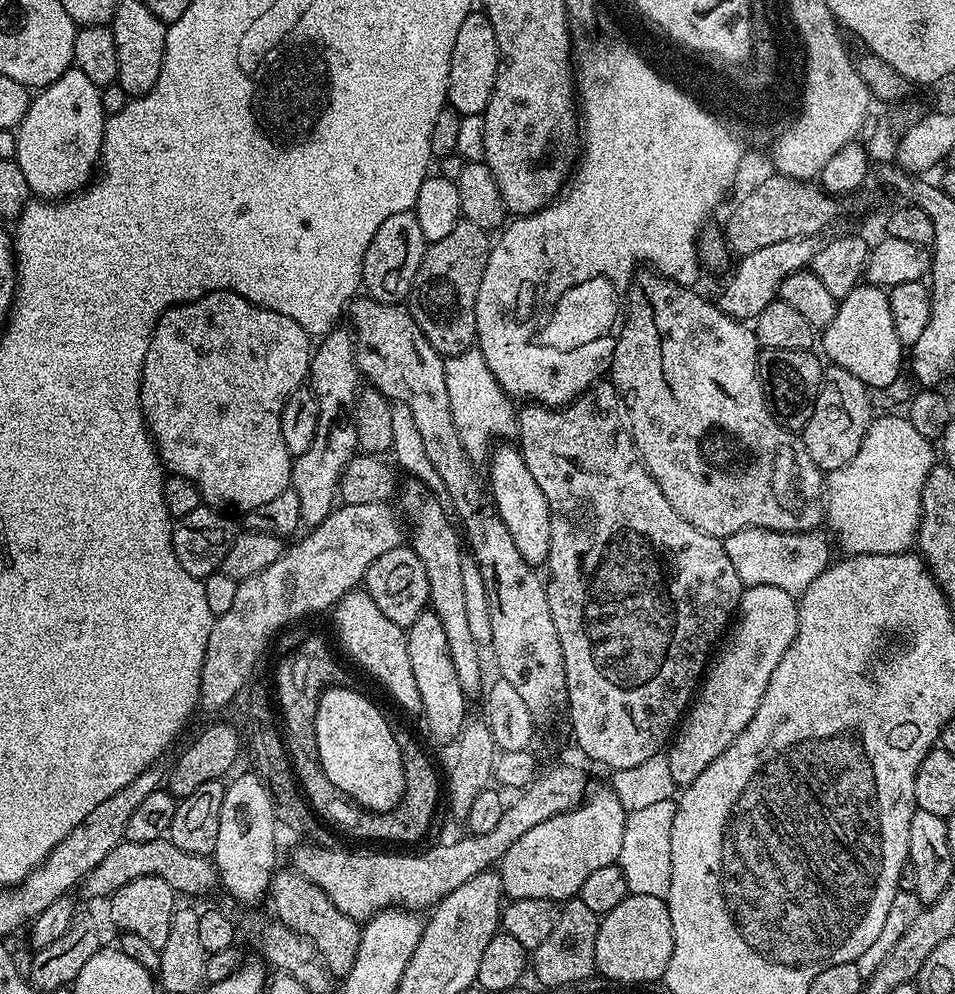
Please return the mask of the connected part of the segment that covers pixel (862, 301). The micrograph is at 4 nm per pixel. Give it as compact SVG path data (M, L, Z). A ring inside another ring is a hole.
M869 282L857 284L850 294L836 306L836 316L822 330L823 355L829 356L831 363L842 370L850 370L869 389L886 386L901 375L900 363L905 363L906 352L892 325L892 315L888 312L888 292Z

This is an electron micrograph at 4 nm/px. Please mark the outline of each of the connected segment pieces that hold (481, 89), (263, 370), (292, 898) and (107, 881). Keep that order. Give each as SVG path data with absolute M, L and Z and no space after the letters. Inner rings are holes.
M473 10L468 13L466 22L458 29L458 38L454 42L450 78L448 79L448 104L459 112L461 117L481 115L490 102L494 90L494 78L498 74L500 51L494 34L494 26L483 11Z
M207 292L196 300L186 304L177 304L168 309L160 317L152 338L148 342L144 369L140 372L140 405L144 408L144 423L152 433L152 442L160 456L160 463L171 475L186 478L200 491L200 499L209 508L223 510L225 513L240 512L246 514L258 506L266 506L266 502L274 502L278 494L289 491L292 482L293 454L282 438L282 410L288 401L288 395L301 387L309 379L314 351L313 337L294 318L286 314L278 314L269 308L260 308L236 292Z
M277 870L272 873L270 900L271 896L272 904L276 907L275 919L298 935L307 937L315 948L320 962L333 977L347 976L358 954L361 925L346 914L342 914L342 910L334 906L334 902L322 889L314 886L314 882L310 882L302 873L295 870L289 872Z
M170 839L155 840L154 842L130 842L121 840L90 874L86 874L82 881L82 889L90 899L96 900L99 896L111 898L126 882L134 882L134 878L160 876L162 882L170 882L170 886L181 897L204 896L218 888L218 873L216 865L209 857L198 854L186 854L186 850L178 850Z

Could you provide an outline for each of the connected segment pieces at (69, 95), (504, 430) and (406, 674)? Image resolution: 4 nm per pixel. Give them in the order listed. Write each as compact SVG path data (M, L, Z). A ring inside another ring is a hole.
M73 66L29 101L27 113L16 129L15 161L25 174L28 189L35 197L42 200L65 199L88 186L99 165L107 120L100 93L101 89L94 86L86 74Z
M473 346L467 352L447 357L444 361L444 373L446 394L450 394L450 414L454 414L458 438L473 462L487 461L497 442L517 435L517 409L512 409L513 401L508 393L502 390L494 374L490 374L486 358L480 353L479 347Z
M366 590L347 592L334 605L336 612L336 632L344 643L344 648L373 676L384 683L384 688L392 692L392 696L408 712L420 712L422 698L418 694L418 686L414 682L414 670L410 666L410 650L408 637L401 625L390 622L382 610L378 610L378 602L370 598Z

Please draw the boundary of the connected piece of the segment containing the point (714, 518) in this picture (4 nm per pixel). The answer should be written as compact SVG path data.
M641 271L635 277L626 296L626 319L623 321L620 334L616 337L616 349L610 361L610 382L618 390L624 402L626 423L636 443L636 452L646 470L658 482L666 502L707 536L726 537L742 528L769 528L779 532L811 532L822 524L822 513L825 511L825 473L812 461L806 450L803 439L795 431L789 430L776 419L764 394L764 385L760 383L761 347L756 343L755 331L747 323L727 316L715 303L704 296L699 296L695 287L679 284L674 279L657 274L655 271Z

